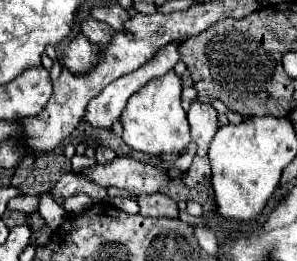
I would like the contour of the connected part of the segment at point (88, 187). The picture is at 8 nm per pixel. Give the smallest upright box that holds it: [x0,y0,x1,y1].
[51,173,109,205]

